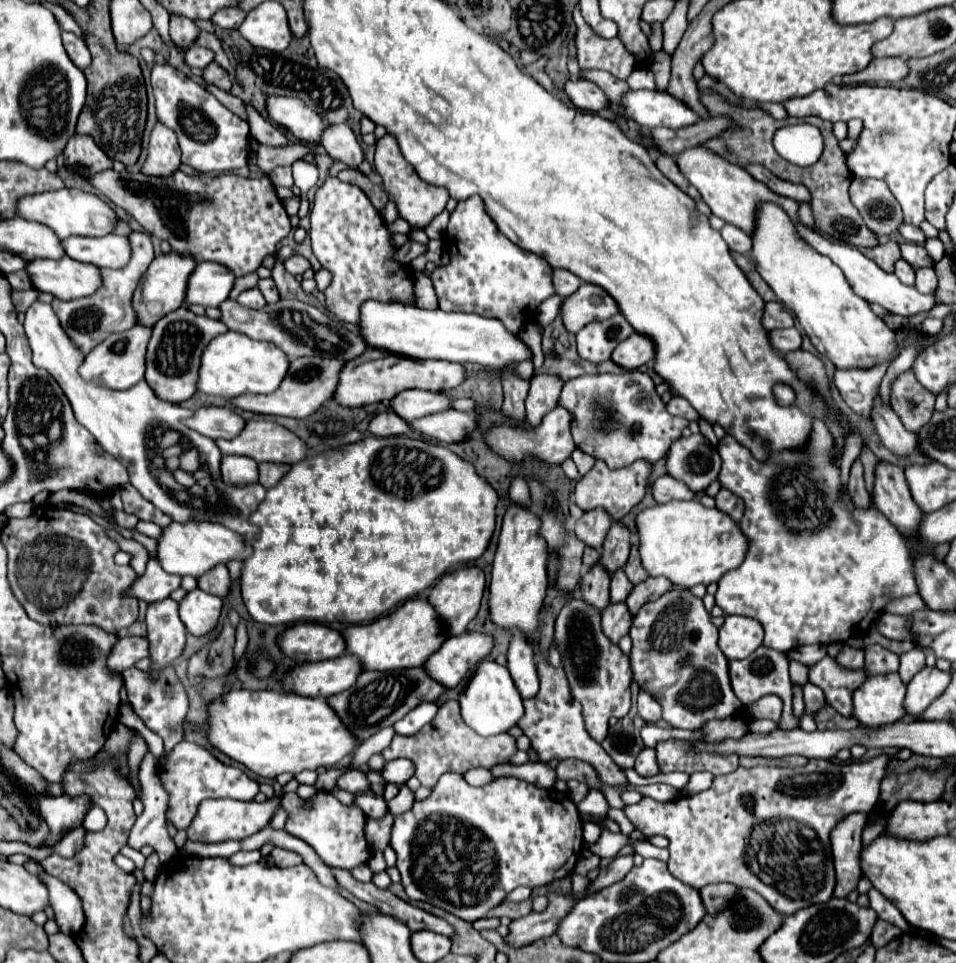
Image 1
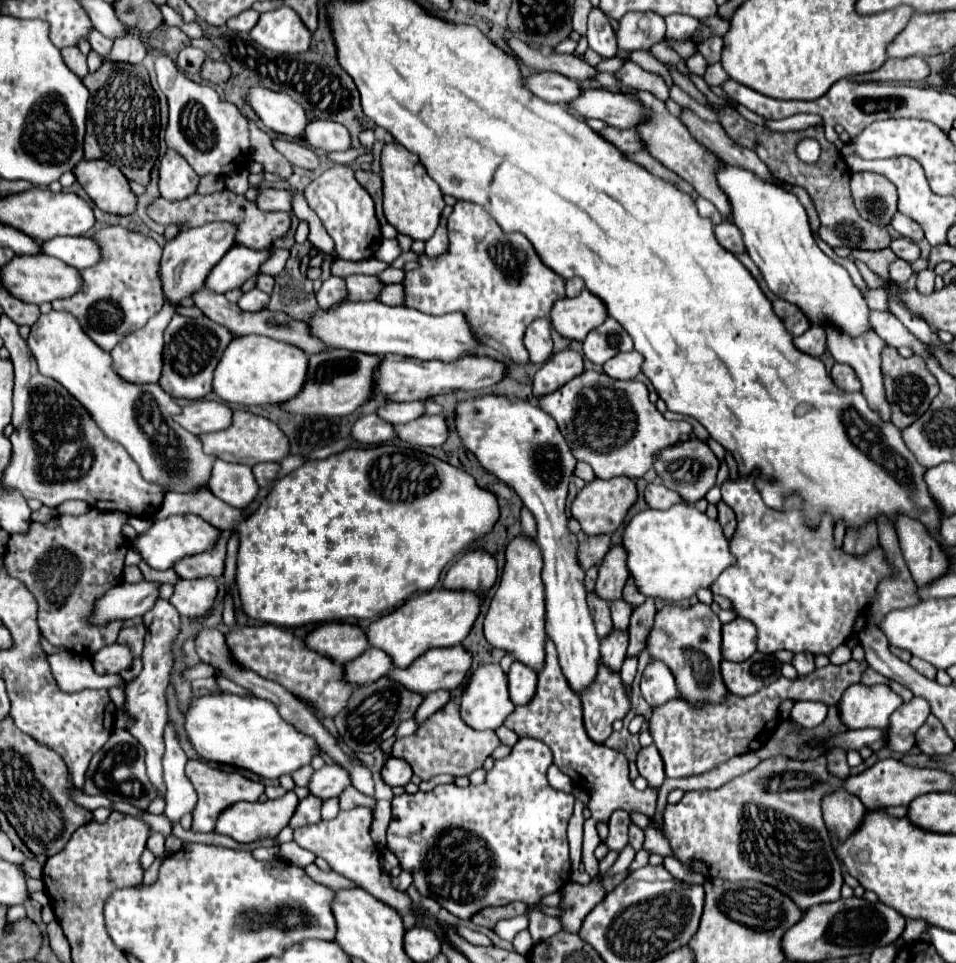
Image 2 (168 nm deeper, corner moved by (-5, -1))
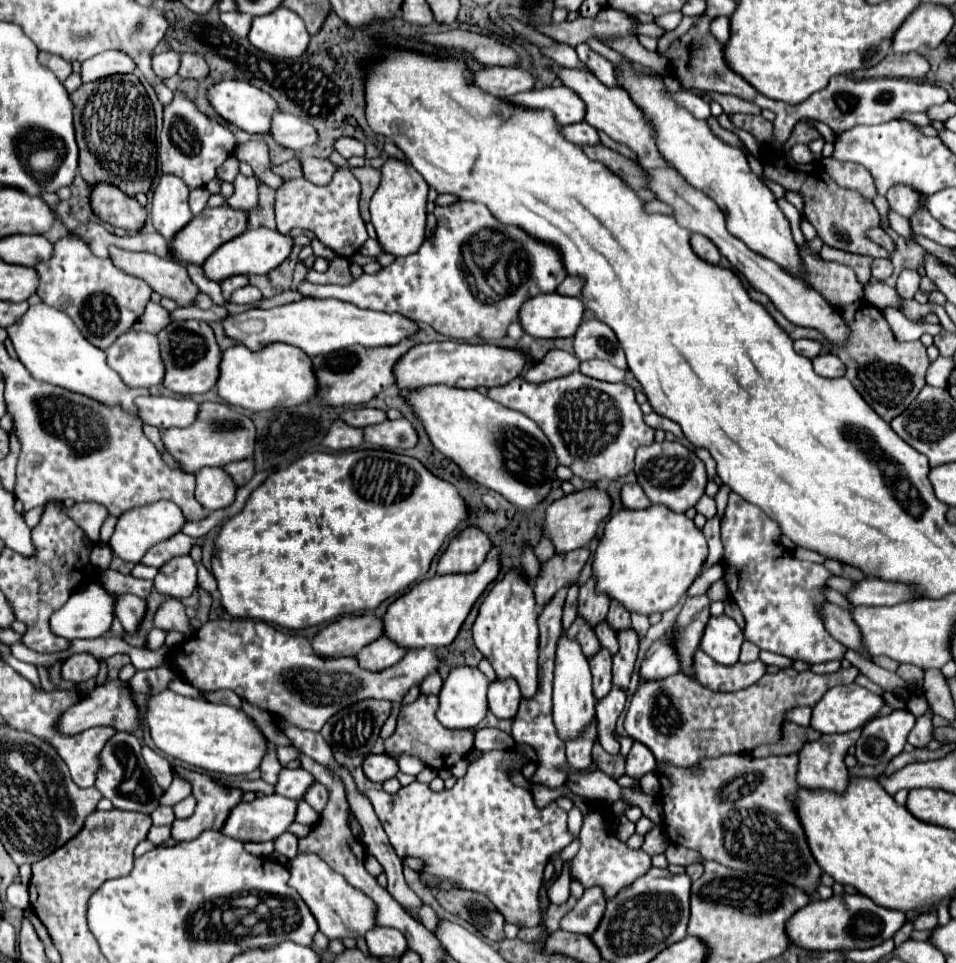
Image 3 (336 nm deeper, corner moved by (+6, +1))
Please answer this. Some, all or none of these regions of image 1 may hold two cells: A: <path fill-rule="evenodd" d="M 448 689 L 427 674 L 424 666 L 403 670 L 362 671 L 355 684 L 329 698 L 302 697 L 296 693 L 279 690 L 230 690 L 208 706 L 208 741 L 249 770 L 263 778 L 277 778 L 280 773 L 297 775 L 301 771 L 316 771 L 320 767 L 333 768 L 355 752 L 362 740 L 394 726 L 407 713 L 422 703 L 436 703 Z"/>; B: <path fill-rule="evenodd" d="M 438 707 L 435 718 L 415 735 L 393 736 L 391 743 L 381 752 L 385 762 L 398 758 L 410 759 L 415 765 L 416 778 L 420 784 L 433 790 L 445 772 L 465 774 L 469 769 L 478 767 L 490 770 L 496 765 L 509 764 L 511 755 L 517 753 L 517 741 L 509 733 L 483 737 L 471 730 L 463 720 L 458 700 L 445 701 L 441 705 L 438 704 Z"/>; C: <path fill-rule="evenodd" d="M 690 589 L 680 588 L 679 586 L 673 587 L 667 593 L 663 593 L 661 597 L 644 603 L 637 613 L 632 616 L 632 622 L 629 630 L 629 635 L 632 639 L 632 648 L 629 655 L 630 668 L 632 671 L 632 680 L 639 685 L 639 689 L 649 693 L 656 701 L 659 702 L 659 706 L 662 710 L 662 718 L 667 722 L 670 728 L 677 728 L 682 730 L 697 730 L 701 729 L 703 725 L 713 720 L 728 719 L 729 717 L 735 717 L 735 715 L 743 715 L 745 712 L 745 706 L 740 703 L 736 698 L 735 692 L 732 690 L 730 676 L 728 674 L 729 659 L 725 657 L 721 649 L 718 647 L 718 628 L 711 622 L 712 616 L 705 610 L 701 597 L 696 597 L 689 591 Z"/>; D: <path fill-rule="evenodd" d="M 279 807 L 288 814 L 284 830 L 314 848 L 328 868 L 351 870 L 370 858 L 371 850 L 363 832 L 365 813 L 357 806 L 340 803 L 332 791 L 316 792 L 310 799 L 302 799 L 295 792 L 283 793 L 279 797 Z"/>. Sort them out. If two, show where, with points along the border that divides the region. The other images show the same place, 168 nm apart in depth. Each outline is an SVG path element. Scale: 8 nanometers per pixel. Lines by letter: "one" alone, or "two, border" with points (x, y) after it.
A: two, border (327, 698), (326, 701), (341, 721), (361, 740)
B: one
C: one
D: one

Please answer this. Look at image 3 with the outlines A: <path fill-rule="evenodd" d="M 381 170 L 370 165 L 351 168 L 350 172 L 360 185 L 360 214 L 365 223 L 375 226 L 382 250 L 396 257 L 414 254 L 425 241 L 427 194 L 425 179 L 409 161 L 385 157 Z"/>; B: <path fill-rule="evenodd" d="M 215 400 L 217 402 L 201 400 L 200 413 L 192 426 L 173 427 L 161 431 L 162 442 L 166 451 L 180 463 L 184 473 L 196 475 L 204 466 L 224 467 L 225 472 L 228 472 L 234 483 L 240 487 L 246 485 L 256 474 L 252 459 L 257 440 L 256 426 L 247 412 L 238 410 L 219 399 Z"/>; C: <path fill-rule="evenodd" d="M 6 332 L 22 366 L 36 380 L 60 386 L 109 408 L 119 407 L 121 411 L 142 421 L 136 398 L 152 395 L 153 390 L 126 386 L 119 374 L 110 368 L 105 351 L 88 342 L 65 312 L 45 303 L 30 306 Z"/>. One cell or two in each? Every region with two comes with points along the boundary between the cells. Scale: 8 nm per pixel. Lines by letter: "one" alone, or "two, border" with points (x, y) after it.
A: two, border (380, 170), (378, 186), (372, 194), (367, 207), (370, 221)
B: two, border (251, 458), (246, 457), (230, 461), (224, 467)
C: one

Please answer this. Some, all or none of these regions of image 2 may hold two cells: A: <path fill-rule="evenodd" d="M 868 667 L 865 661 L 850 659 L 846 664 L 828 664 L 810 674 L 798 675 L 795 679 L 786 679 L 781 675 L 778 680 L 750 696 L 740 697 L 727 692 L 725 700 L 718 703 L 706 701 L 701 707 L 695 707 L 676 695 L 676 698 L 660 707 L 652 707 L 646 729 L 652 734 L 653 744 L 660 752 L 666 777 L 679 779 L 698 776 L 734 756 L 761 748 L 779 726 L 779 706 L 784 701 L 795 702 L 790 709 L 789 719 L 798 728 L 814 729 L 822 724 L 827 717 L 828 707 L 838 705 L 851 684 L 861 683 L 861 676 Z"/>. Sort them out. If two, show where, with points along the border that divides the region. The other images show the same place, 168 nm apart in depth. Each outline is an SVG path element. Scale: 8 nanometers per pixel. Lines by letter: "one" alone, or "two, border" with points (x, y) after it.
A: two, border (795, 702), (797, 700), (819, 701), (827, 707)

